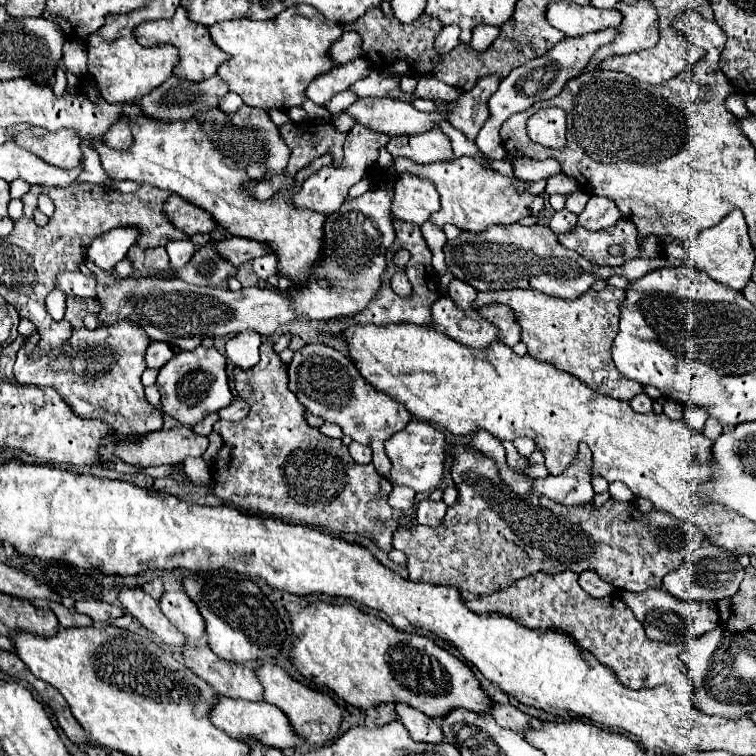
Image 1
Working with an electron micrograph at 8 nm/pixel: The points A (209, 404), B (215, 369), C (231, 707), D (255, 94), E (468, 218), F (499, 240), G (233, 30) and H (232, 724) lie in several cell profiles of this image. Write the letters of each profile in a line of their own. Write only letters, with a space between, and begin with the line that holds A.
A B
C H
D G
E
F

